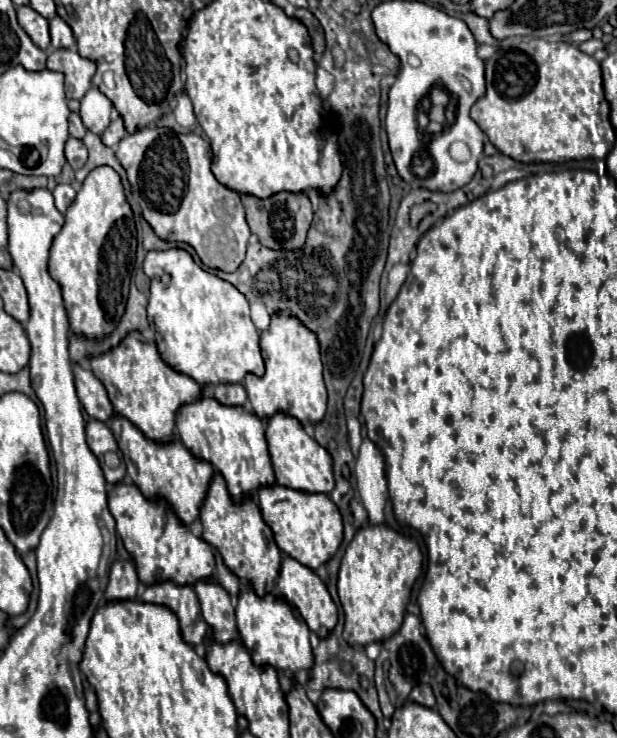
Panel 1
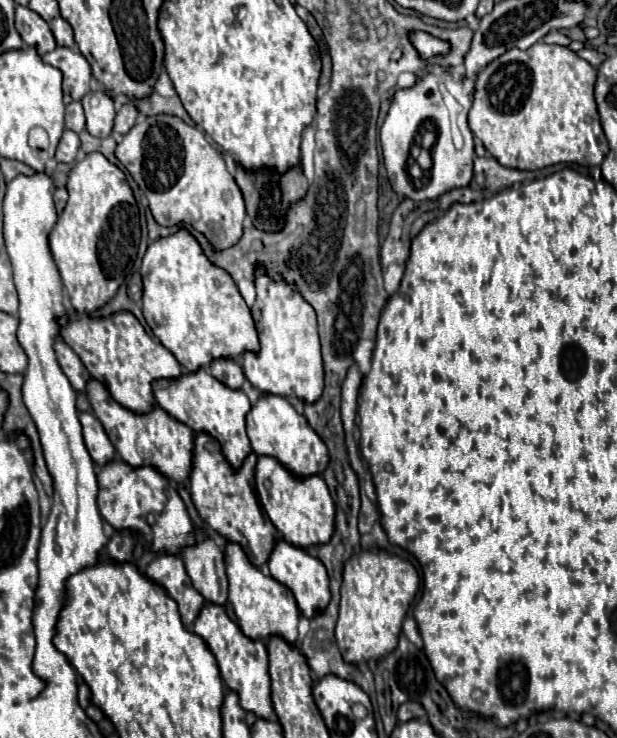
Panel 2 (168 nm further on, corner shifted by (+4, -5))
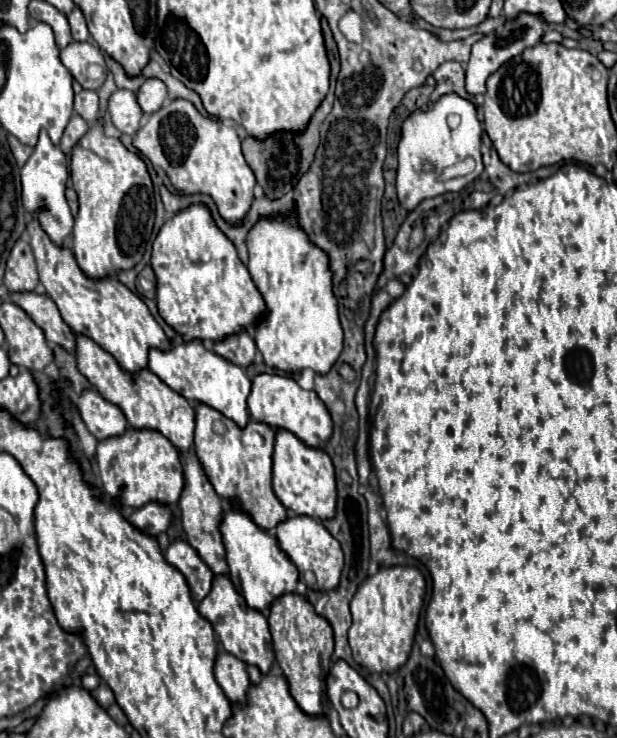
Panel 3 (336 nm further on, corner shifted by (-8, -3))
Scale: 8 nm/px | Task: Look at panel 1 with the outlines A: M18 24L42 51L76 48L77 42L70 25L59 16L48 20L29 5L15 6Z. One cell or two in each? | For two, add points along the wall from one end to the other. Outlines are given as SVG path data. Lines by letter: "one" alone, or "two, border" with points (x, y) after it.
A: two, border (49, 20), (48, 31), (51, 47)

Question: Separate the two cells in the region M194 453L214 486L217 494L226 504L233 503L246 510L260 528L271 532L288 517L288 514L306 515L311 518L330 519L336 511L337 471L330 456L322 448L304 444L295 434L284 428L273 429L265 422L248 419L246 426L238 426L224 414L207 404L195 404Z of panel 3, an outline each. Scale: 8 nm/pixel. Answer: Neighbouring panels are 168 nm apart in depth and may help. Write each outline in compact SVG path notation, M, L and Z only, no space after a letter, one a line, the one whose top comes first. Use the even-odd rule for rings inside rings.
M195 404L193 450L214 490L226 504L240 506L250 514L255 524L271 532L289 514L273 489L274 443L275 429L265 422L257 422L250 417L246 426L241 427L207 404Z
M278 428L275 429L272 460L274 493L290 514L306 515L320 521L333 517L337 501L337 471L324 449L308 446L289 430Z

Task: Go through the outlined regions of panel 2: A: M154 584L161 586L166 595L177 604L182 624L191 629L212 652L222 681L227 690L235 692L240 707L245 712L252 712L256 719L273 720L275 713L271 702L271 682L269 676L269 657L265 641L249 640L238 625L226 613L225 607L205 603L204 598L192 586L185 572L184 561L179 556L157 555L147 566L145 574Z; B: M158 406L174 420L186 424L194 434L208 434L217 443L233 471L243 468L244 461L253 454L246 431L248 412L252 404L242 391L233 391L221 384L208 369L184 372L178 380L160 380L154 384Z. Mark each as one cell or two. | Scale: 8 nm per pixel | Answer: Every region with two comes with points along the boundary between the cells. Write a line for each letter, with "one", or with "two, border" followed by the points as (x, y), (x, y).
A: two, border (205, 603), (195, 618), (191, 629)
B: one

